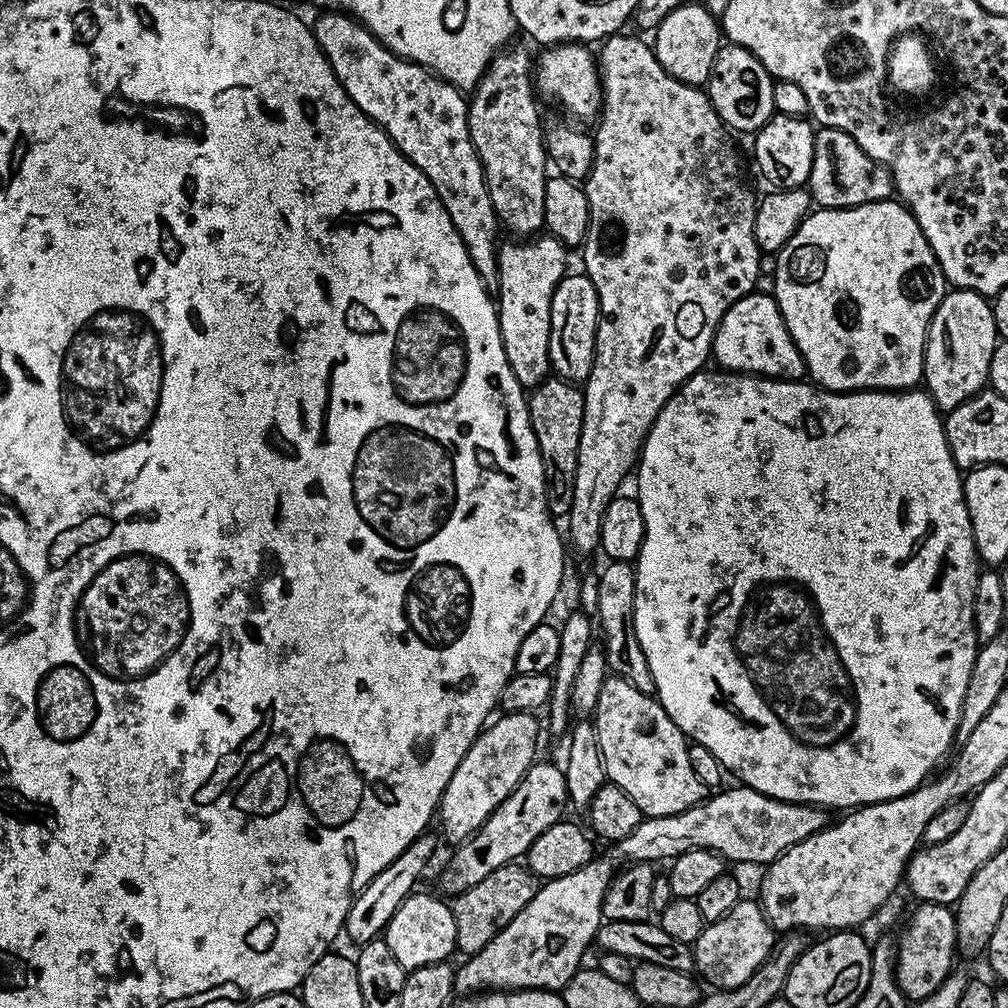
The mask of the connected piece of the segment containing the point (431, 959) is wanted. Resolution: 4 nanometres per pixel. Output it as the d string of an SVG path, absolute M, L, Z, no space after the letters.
M413 891L402 902L402 906L394 910L394 918L390 918L382 933L386 946L390 946L394 958L398 958L398 962L402 962L406 970L445 963L449 959L447 956L456 952L456 931L451 903L447 899L439 900L428 892L420 891Z

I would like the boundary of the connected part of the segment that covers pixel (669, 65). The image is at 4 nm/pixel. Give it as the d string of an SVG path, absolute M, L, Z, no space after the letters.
M689 2L666 14L666 18L662 18L660 25L654 29L654 36L654 51L658 62L671 76L681 80L683 84L707 85L714 58L722 47L722 28L717 17L703 3Z

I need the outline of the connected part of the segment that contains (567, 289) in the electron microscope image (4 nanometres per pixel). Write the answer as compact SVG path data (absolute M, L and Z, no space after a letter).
M586 274L572 276L564 275L554 290L554 298L550 302L550 362L551 371L559 379L569 382L583 382L587 380L592 363L596 357L596 327L600 325L600 303L598 294L594 290L594 282Z

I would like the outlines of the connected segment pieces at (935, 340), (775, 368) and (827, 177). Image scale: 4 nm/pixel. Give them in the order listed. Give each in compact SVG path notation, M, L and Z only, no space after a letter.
M949 291L928 323L928 343L924 346L922 384L941 413L954 411L988 384L990 358L997 343L992 304L977 292Z
M755 290L726 310L712 343L711 359L717 360L720 363L717 365L729 372L743 372L770 380L800 382L806 376L804 359L782 318L775 295L763 296Z
M823 126L817 127L815 133L814 162L810 166L806 188L820 208L853 208L887 200L893 195L891 172L874 162L874 158L870 158L854 138L850 138L850 134Z

